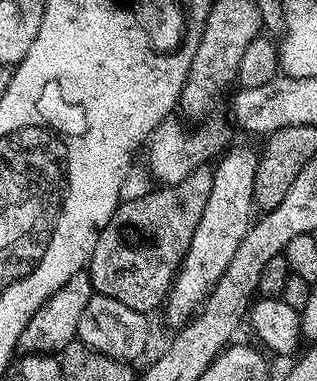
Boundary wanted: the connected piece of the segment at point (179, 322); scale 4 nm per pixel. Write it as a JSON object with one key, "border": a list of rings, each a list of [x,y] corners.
{"border":[[[238,146],[235,150],[228,151],[219,160],[218,166],[213,167],[212,192],[208,192],[208,200],[204,204],[200,224],[192,236],[188,252],[182,257],[182,265],[174,275],[174,284],[170,287],[164,303],[166,322],[174,326],[173,328],[185,326],[203,309],[206,297],[214,291],[220,276],[224,276],[228,264],[232,264],[232,256],[236,256],[236,248],[240,248],[240,240],[244,240],[244,236],[255,221],[254,181],[258,156],[257,149]]]}

